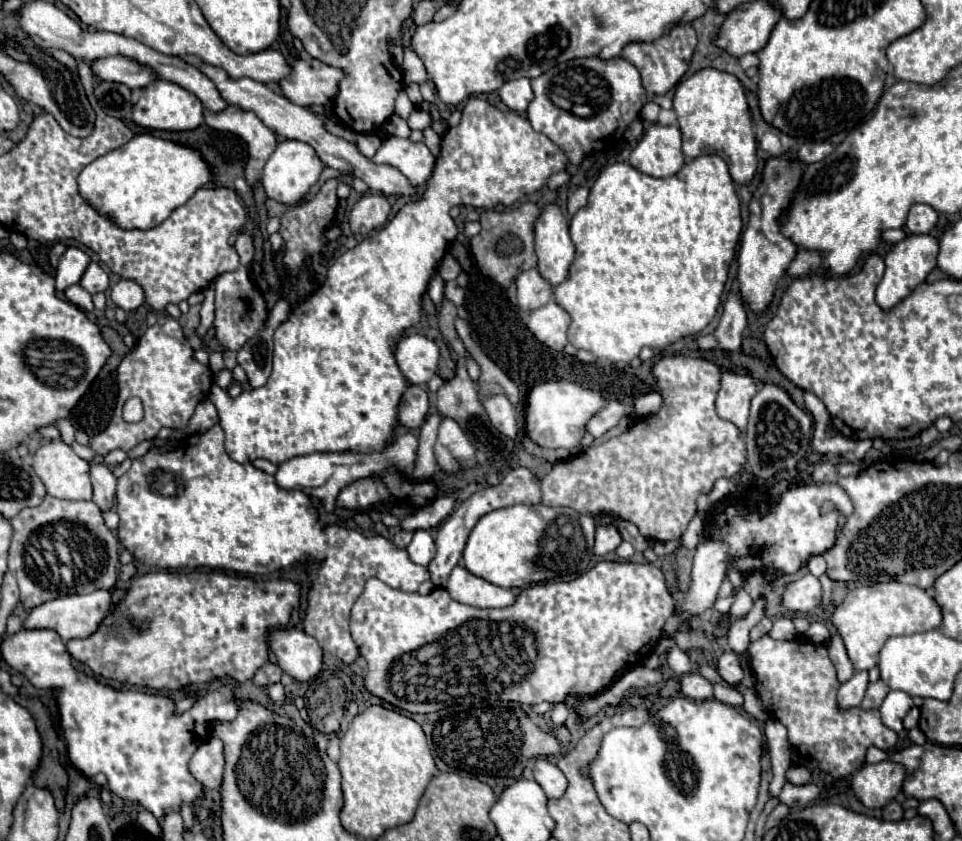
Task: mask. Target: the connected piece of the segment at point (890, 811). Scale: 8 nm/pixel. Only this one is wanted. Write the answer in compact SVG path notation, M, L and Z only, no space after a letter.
M891 801L885 809L883 809L883 819L885 821L901 821L903 819L903 809L897 801Z

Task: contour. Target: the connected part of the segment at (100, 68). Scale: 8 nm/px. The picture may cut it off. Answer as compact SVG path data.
M123 55L97 59L91 65L93 65L91 67L93 73L99 75L103 81L123 83L129 89L141 89L141 87L147 87L149 83L153 83L155 79L159 79L159 75L151 67L141 65L133 59L125 59Z

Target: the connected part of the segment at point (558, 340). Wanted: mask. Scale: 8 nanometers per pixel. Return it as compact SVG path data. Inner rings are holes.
M549 301L547 305L529 313L527 327L549 349L563 351L563 347L567 345L569 323L569 315L555 301Z

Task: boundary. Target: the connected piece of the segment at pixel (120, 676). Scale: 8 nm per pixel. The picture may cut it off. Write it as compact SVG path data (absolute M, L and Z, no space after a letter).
M191 571L191 573L145 573L137 575L113 613L105 615L101 627L85 637L71 639L67 651L75 661L93 669L105 679L129 685L141 685L155 691L179 689L189 683L211 679L235 679L239 683L253 679L257 669L269 661L269 631L285 627L291 611L301 605L301 587L289 579L259 581L247 575L229 575L223 571Z

